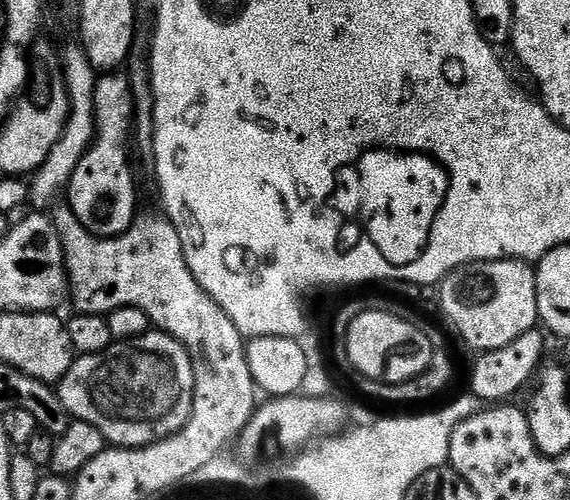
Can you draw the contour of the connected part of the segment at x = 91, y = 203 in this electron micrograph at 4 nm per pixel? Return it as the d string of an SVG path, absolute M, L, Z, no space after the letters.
M107 72L98 77L94 92L94 114L96 136L70 177L65 198L78 222L87 231L95 237L115 238L129 229L138 211L135 176L129 164L135 98L132 96L131 81L124 73Z

